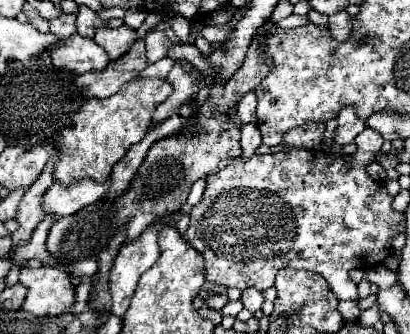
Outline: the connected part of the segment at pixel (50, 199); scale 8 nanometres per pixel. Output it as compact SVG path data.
M78 179L68 187L54 183L50 191L46 191L44 195L44 211L54 213L56 217L72 215L78 209L104 199L108 189L110 189L110 179L106 183L96 183L92 179Z

